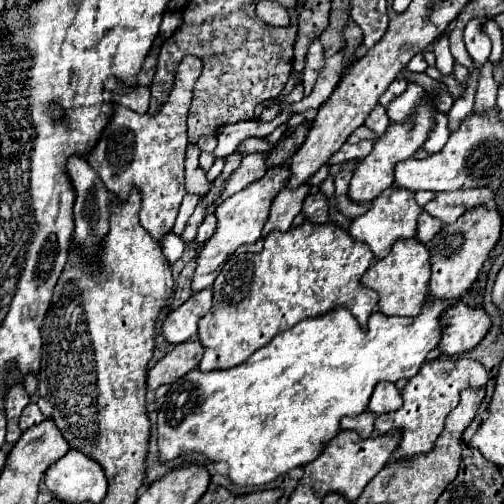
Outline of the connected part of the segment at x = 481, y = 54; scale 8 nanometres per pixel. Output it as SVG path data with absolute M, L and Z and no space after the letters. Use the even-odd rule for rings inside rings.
M474 18L464 28L464 43L468 54L476 64L484 64L490 56L492 43L483 30L483 23L488 18ZM484 20L484 21L483 21Z

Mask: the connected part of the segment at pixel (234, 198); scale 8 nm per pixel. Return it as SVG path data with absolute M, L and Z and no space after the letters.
M274 166L270 168L260 180L252 182L250 186L246 186L244 190L232 194L230 198L226 198L218 208L216 208L216 232L212 234L210 240L204 242L204 248L198 252L196 258L196 270L192 276L192 292L200 292L204 288L210 288L214 278L218 276L218 266L242 244L252 244L260 238L260 232L264 228L264 222L268 218L270 212L270 202L272 198L278 194L278 190L286 184L288 180L288 168L286 166Z

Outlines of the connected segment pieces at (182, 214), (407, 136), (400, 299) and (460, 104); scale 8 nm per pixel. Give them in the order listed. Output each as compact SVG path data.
M186 194L186 196L184 196L184 200L182 200L182 204L180 204L178 218L176 218L176 224L174 224L174 228L172 228L176 234L182 234L182 232L184 232L188 218L192 216L194 208L198 206L198 200L200 200L200 198L196 198L196 194Z
M426 94L424 102L416 108L412 120L408 120L404 124L390 124L388 130L384 132L384 136L380 136L374 142L372 152L364 160L360 160L360 164L356 166L356 170L352 174L352 182L350 182L350 188L348 188L350 200L356 202L356 204L366 204L366 202L372 202L376 196L380 196L386 188L390 188L392 182L394 182L396 162L402 162L402 160L410 158L426 142L428 132L434 126L432 120L434 120L434 106L430 104L430 96Z
M416 238L396 240L390 254L382 260L376 260L362 278L366 288L378 292L378 310L386 316L418 316L428 296L428 280L430 280L430 252Z
M470 74L468 78L468 88L464 90L464 94L460 98L454 100L450 112L448 112L448 128L456 130L456 126L460 126L470 114L472 114L472 104L474 104L474 92L476 92L476 76Z

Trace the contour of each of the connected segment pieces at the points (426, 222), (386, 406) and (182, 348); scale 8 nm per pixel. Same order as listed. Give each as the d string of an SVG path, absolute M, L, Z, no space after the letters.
M422 212L420 218L418 218L418 234L416 234L416 238L426 244L428 240L432 240L436 236L436 232L440 228L442 228L442 222L438 218L430 216L428 212Z
M380 382L376 384L368 410L374 414L384 414L384 412L394 412L402 406L402 396L398 388L392 382Z
M198 340L182 342L182 344L174 346L164 358L160 358L148 370L148 388L156 390L160 384L172 384L174 380L182 378L186 372L190 372L198 366L202 352L204 352L204 348Z

